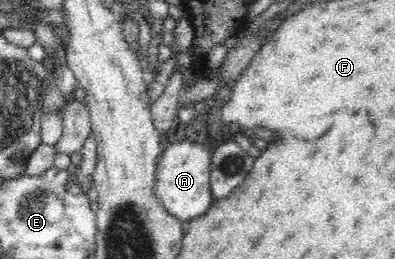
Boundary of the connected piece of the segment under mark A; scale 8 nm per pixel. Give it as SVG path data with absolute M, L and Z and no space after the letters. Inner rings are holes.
M180 140L174 144L165 143L163 153L159 159L156 171L156 197L161 201L161 206L180 221L190 221L204 215L210 205L216 200L211 191L211 157L210 151L204 144Z

